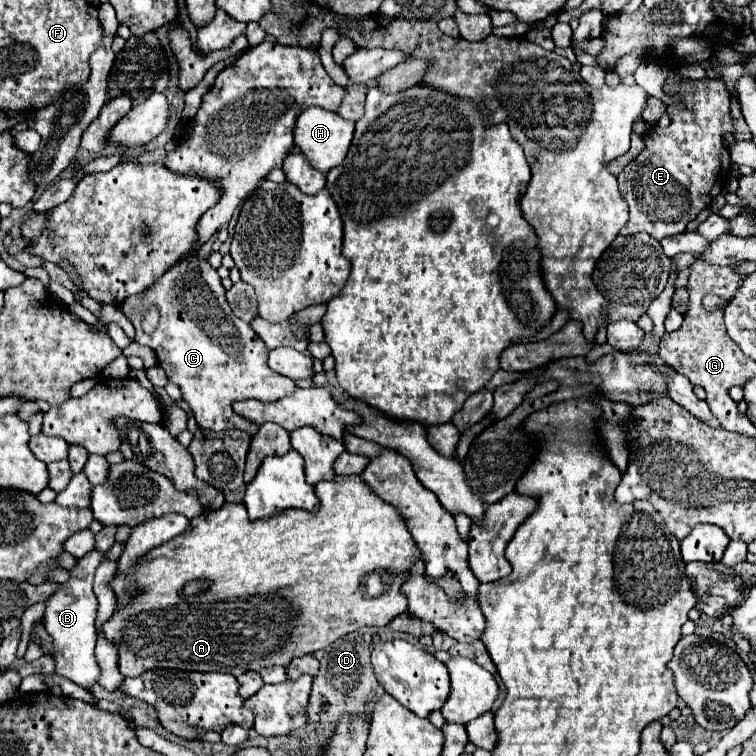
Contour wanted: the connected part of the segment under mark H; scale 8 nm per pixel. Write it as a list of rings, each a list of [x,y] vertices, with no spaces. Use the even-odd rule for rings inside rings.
[[[311,106],[311,108],[303,110],[297,118],[295,144],[301,148],[301,152],[307,156],[307,160],[311,164],[315,164],[317,170],[329,172],[331,168],[335,168],[335,164],[341,164],[343,158],[347,156],[347,150],[353,140],[353,130],[355,130],[355,124],[351,120],[343,120],[337,112],[329,112],[319,106]]]

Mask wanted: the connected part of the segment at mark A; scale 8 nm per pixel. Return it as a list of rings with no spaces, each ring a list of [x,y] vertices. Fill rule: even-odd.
[[[115,418],[113,420],[115,428],[121,434],[121,454],[127,460],[139,462],[147,468],[153,468],[155,472],[165,474],[175,488],[179,490],[189,490],[195,488],[199,492],[199,500],[203,504],[205,510],[213,510],[209,514],[203,514],[195,520],[191,520],[191,528],[189,532],[177,536],[175,540],[171,540],[169,544],[163,544],[159,548],[153,548],[147,558],[143,560],[143,564],[139,564],[137,572],[135,572],[135,584],[137,584],[137,596],[133,600],[131,606],[123,608],[123,610],[115,610],[115,614],[111,616],[109,622],[103,624],[103,632],[105,636],[119,648],[119,670],[125,678],[129,676],[139,676],[141,672],[149,670],[149,668],[179,668],[179,670],[197,670],[197,672],[227,672],[233,676],[241,676],[247,670],[261,670],[267,666],[287,666],[295,656],[305,656],[305,654],[313,654],[325,646],[329,646],[331,642],[335,642],[337,638],[355,632],[361,626],[387,626],[393,618],[397,618],[399,614],[407,612],[407,596],[403,596],[401,586],[403,582],[411,576],[411,568],[417,560],[423,560],[419,546],[415,544],[409,528],[407,528],[407,520],[399,514],[397,508],[393,508],[391,504],[387,504],[385,500],[381,500],[375,492],[371,492],[371,488],[365,484],[365,480],[361,480],[361,476],[349,476],[349,478],[339,478],[335,476],[333,480],[321,480],[319,484],[315,484],[315,494],[319,498],[319,510],[317,512],[307,512],[307,510],[283,510],[279,514],[267,516],[267,518],[259,518],[259,520],[249,520],[245,504],[229,504],[223,498],[221,490],[215,490],[209,484],[203,484],[195,474],[193,474],[193,458],[189,454],[189,450],[185,446],[179,444],[179,440],[175,436],[171,436],[171,432],[167,432],[167,428],[163,424],[147,424],[147,422],[137,422],[137,420],[127,420],[127,418]]]

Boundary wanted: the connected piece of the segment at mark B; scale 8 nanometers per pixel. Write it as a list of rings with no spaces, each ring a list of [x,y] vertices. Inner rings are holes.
[[[117,544],[109,552],[93,550],[91,554],[83,556],[77,562],[77,566],[71,570],[71,580],[67,584],[61,584],[59,592],[55,592],[47,600],[43,624],[55,642],[55,664],[57,664],[55,672],[59,676],[67,676],[69,680],[73,680],[81,688],[87,688],[89,692],[93,692],[93,686],[99,684],[99,678],[101,678],[101,668],[97,666],[97,660],[93,654],[95,640],[97,640],[95,626],[93,626],[97,616],[97,598],[93,594],[93,574],[103,560],[117,562],[117,558],[121,556],[121,550],[123,546]]]

